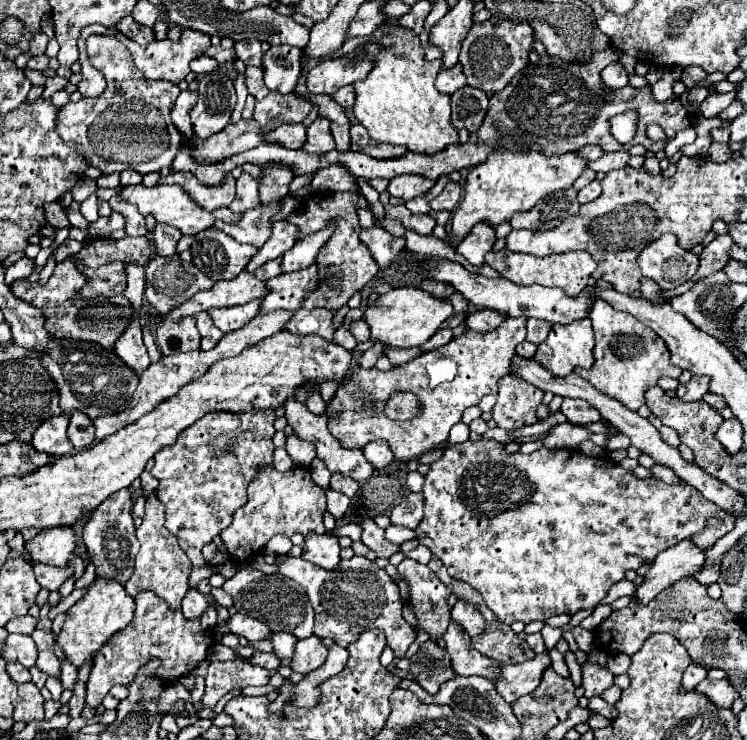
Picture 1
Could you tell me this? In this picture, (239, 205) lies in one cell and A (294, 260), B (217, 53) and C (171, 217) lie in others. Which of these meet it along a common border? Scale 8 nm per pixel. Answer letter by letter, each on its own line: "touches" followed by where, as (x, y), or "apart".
A: apart
B: apart
C: touches (233, 212)

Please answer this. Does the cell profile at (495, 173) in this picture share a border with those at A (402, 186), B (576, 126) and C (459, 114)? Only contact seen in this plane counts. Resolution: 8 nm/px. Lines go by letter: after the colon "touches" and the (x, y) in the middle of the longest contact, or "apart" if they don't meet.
A: apart
B: touches (550, 155)
C: apart

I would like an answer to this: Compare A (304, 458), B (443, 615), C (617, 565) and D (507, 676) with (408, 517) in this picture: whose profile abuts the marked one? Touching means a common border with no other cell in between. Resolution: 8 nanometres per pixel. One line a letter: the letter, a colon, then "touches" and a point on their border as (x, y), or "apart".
A: apart
B: apart
C: touches (423, 511)
D: apart

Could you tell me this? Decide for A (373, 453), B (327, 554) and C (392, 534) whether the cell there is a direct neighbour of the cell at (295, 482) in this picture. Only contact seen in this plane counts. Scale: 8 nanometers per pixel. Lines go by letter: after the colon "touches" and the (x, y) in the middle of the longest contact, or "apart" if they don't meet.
A: apart
B: touches (315, 532)
C: apart

